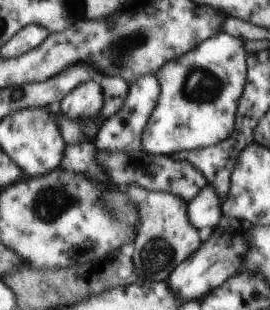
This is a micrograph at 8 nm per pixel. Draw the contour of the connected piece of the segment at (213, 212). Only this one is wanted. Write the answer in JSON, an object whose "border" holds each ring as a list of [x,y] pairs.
{"border":[[[206,185],[198,196],[188,203],[189,221],[194,228],[215,228],[224,220],[220,196],[212,186]]]}

